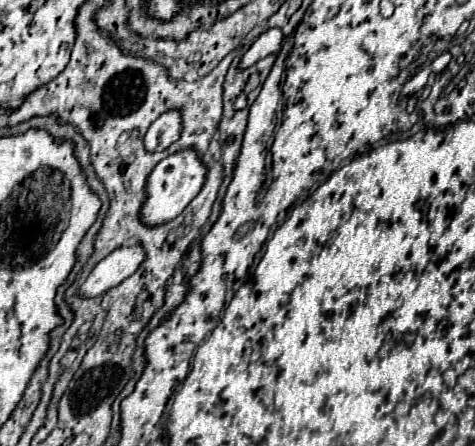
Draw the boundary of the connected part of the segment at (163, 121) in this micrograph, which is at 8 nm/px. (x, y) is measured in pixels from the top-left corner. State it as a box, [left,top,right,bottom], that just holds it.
[144,110,182,152]

